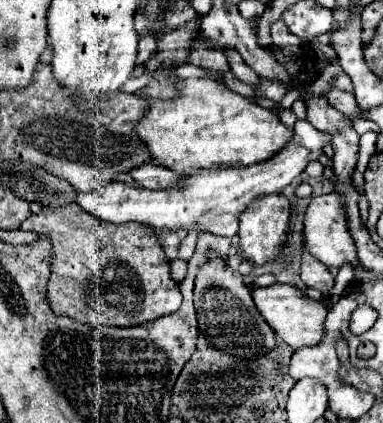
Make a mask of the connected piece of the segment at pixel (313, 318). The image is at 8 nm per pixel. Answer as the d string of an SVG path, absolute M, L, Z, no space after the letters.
M273 284L267 288L253 288L251 290L253 302L267 324L279 334L293 350L301 350L305 346L317 346L325 338L325 318L327 308L321 302L315 302L303 294L303 290L289 286L289 284Z

